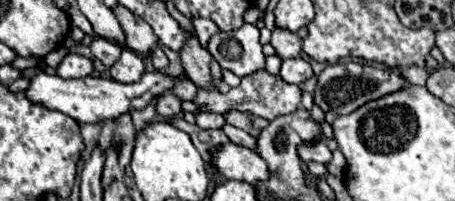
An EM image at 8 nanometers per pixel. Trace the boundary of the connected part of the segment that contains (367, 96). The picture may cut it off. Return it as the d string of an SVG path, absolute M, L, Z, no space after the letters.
M346 61L346 63L328 65L320 73L318 85L314 91L314 103L322 111L334 111L336 115L350 115L352 111L356 111L364 103L368 103L372 99L380 99L392 91L398 91L400 87L404 87L404 79L392 69L378 69L372 65Z

